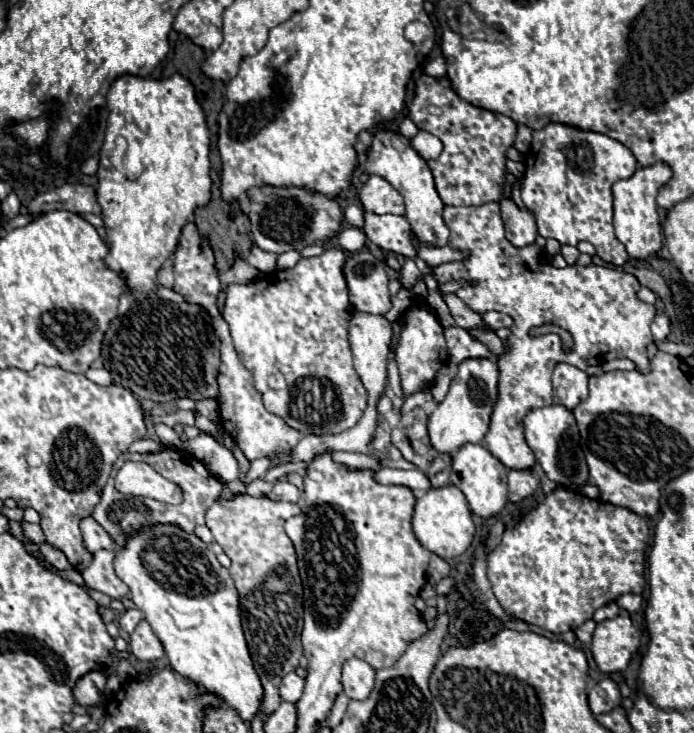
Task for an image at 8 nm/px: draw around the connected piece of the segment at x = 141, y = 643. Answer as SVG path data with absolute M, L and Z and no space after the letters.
M142 620L130 634L130 652L138 660L148 660L148 662L164 658L164 648L146 620Z

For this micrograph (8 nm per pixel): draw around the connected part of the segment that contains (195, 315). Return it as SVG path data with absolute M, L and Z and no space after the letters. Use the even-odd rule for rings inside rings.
M150 294L146 300L132 304L132 308L110 322L108 332L102 342L102 362L104 368L112 374L114 384L120 384L132 390L138 398L146 398L160 404L162 398L172 398L174 392L178 398L216 398L216 370L220 366L220 350L216 350L216 336L212 334L212 318L204 314L202 306L196 304L174 304L160 300L156 294Z

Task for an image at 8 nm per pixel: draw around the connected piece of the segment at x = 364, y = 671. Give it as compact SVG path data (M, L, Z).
M360 658L348 660L342 668L344 694L348 698L356 698L356 700L368 698L368 694L372 692L372 686L374 686L374 676L376 676L376 670L368 662L364 662Z

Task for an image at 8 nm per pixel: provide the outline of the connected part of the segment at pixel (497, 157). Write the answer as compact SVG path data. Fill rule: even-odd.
M422 74L416 80L414 98L408 106L408 116L420 130L440 138L444 152L436 160L428 160L436 190L448 206L480 206L500 202L506 174L504 152L514 144L516 122L504 114L490 112L462 100L450 80Z

